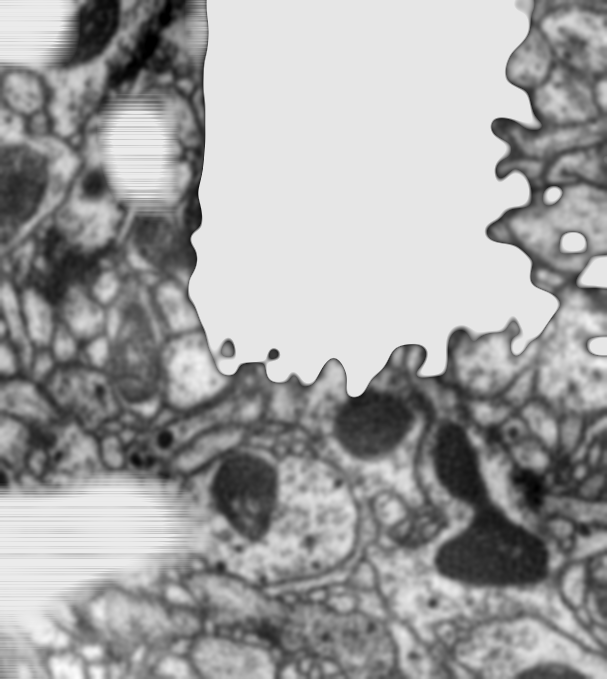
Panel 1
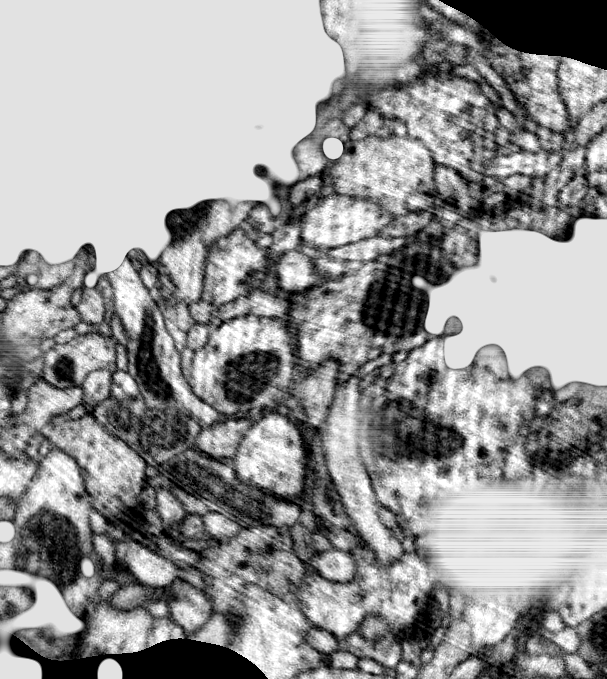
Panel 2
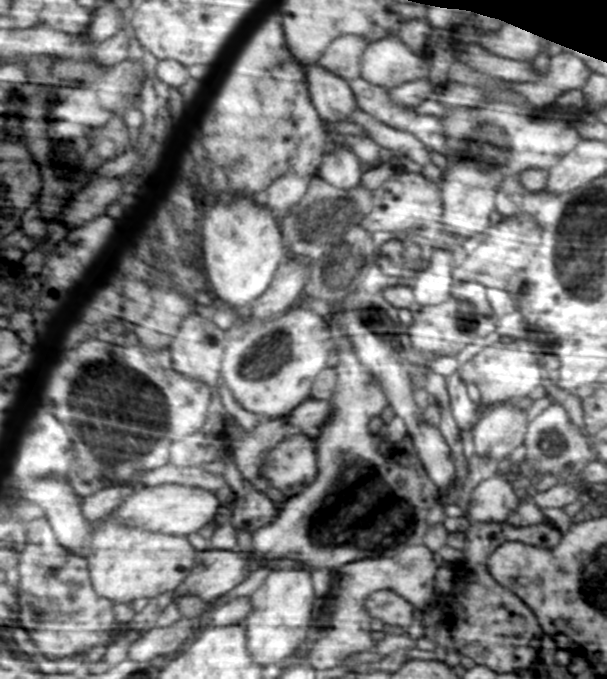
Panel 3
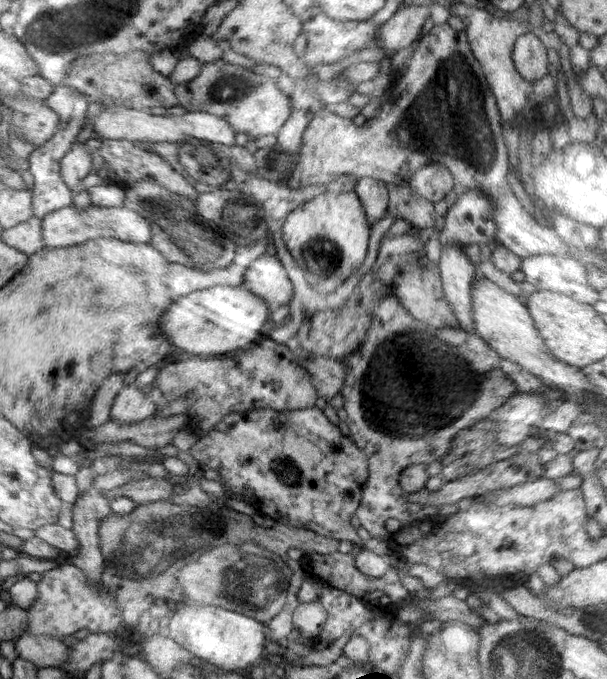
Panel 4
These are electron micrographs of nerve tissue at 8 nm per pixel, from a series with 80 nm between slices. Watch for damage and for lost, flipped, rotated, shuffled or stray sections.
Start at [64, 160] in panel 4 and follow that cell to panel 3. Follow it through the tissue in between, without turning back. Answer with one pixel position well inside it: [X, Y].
[405, 144]

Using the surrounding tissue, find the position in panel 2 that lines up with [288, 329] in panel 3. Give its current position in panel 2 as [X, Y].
[228, 396]

